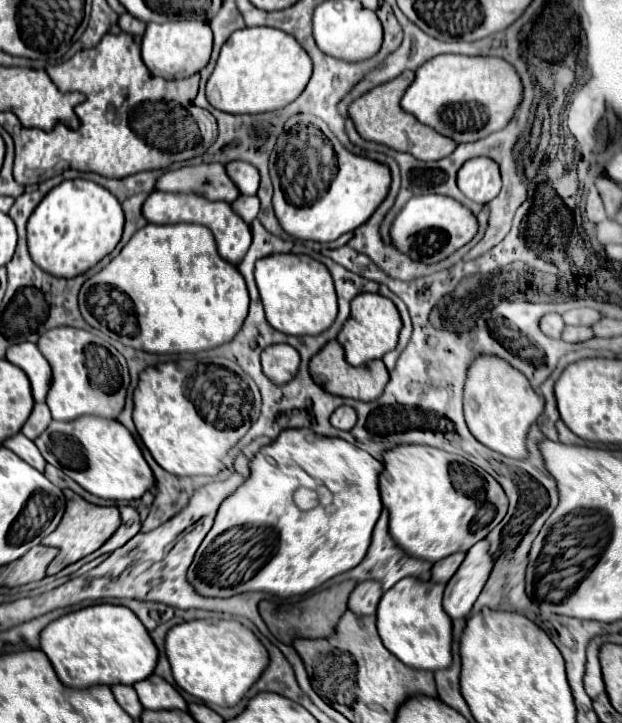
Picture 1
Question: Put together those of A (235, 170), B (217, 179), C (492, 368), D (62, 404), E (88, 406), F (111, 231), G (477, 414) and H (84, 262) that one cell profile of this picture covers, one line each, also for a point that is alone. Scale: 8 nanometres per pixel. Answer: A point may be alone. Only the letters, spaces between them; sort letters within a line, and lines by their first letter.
A
B
C G
D E
F H

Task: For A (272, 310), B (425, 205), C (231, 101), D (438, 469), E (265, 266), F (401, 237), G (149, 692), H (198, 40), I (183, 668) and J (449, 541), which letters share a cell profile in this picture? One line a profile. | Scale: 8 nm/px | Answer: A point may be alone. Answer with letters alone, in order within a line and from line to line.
A E
B F
C
D J
G
H
I

